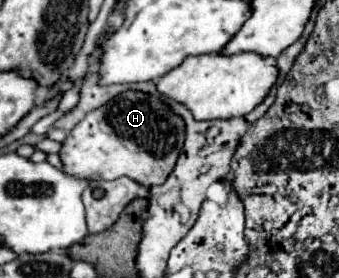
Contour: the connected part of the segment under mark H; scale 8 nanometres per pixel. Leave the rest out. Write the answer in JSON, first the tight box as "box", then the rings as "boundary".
{"box":[61,91,185,185],"boundary":[[[125,91],[91,111],[63,141],[61,171],[85,181],[111,181],[129,177],[139,185],[165,183],[173,171],[185,141],[185,123],[157,95]]]}

